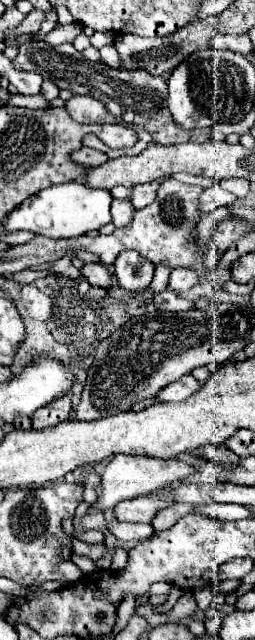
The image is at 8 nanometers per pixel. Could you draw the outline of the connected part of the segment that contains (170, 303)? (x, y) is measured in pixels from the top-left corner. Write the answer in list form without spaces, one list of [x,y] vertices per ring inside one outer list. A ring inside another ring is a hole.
[[[162,291],[154,297],[154,305],[162,311],[188,311],[188,309],[194,309],[194,301],[188,301],[188,299],[182,299],[180,295],[172,293],[172,291]]]

